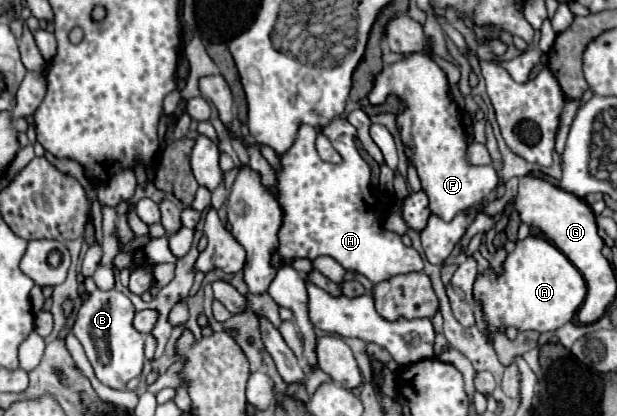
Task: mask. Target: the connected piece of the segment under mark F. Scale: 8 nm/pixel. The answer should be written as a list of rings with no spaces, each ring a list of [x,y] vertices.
[[[412,54],[412,58],[384,68],[376,76],[368,98],[384,102],[388,94],[396,94],[406,104],[406,110],[398,116],[400,138],[418,170],[422,190],[430,198],[430,210],[444,220],[452,220],[456,212],[480,204],[498,186],[498,176],[492,166],[470,166],[466,162],[466,136],[460,128],[460,112],[450,98],[444,72],[426,54]]]

